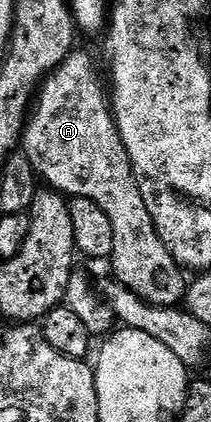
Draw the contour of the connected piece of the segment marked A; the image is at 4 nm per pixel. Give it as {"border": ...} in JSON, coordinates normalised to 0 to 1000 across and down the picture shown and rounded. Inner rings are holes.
{"border":[[[389,114],[341,118],[318,140],[261,159],[180,206],[156,258],[109,303],[100,363],[133,374],[161,410],[199,429],[204,422],[223,429],[209,434],[237,448],[336,469],[408,464],[441,474],[441,483],[460,483],[460,493],[479,493],[479,502],[498,502],[517,531],[536,536],[536,597],[517,628],[545,637],[540,656],[588,682],[630,690],[673,716],[711,716],[725,725],[844,727],[872,713],[872,642],[735,547],[706,493],[687,493],[687,474],[621,405],[611,360],[592,360],[592,341],[545,301],[512,216],[493,197],[488,204],[469,197],[445,142]]]}

